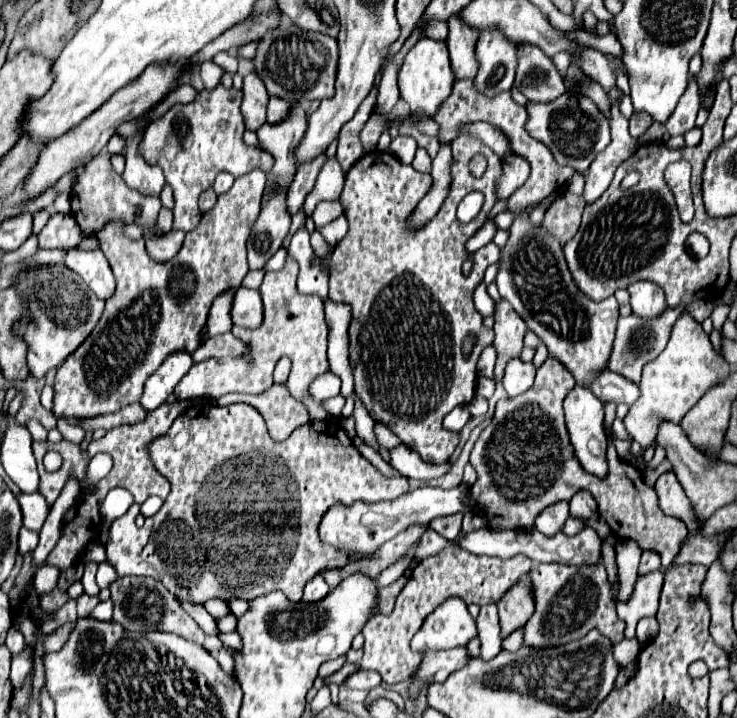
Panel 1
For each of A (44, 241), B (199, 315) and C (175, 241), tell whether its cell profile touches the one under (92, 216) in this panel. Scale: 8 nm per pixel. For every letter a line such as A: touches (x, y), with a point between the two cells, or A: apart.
A: touches (76, 222)
B: touches (108, 223)
C: touches (151, 234)

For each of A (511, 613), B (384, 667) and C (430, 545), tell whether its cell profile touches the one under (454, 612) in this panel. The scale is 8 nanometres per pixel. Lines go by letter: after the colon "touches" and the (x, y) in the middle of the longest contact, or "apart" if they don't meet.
A: apart
B: touches (428, 615)
C: apart

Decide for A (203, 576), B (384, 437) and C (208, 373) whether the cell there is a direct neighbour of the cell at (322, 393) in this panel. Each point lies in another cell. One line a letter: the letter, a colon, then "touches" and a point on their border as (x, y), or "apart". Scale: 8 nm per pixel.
A: touches (318, 419)
B: apart
C: touches (311, 382)

